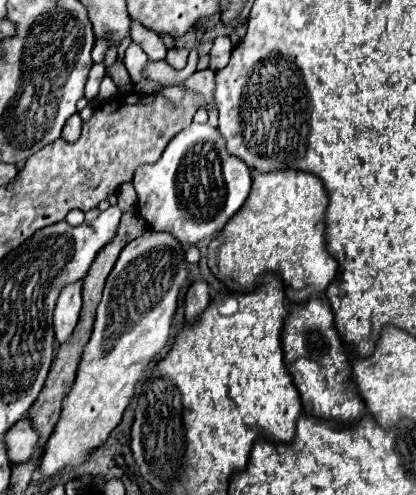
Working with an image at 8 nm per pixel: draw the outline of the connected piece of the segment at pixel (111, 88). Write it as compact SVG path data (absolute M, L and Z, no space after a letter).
M106 75L104 79L102 79L102 85L100 85L100 93L98 93L98 99L100 101L106 101L106 99L110 99L110 97L114 97L118 93L118 89L116 89L116 85L114 85L114 81Z

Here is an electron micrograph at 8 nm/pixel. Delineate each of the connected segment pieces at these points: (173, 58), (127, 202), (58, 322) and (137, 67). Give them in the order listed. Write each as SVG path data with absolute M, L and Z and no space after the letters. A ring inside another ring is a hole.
M170 49L166 55L166 61L174 67L174 69L184 69L186 61L188 61L188 49Z
M124 183L120 189L118 189L118 207L122 211L128 211L136 205L136 191L134 191L134 185L132 183Z
M82 279L78 283L66 285L58 297L54 309L54 333L60 343L64 343L72 335L80 307L82 307Z
M130 43L130 47L126 49L126 57L124 57L124 65L130 73L130 77L138 83L138 81L144 81L142 77L142 69L144 69L144 49L138 45L138 43Z

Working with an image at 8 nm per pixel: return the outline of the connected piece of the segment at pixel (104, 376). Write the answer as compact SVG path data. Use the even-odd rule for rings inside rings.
M144 231L122 249L106 279L94 331L82 353L76 379L64 397L60 419L40 459L44 477L82 465L122 421L146 365L170 339L178 291L186 277L184 249L170 233Z

